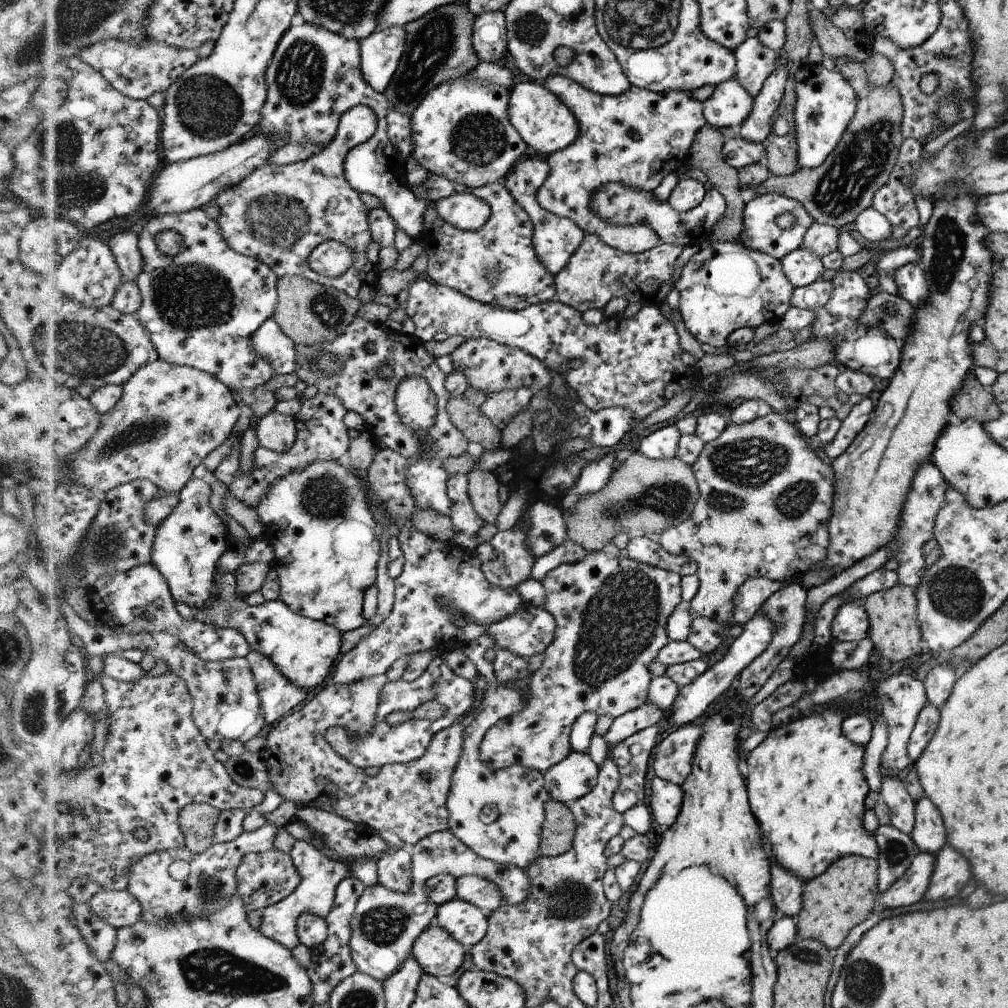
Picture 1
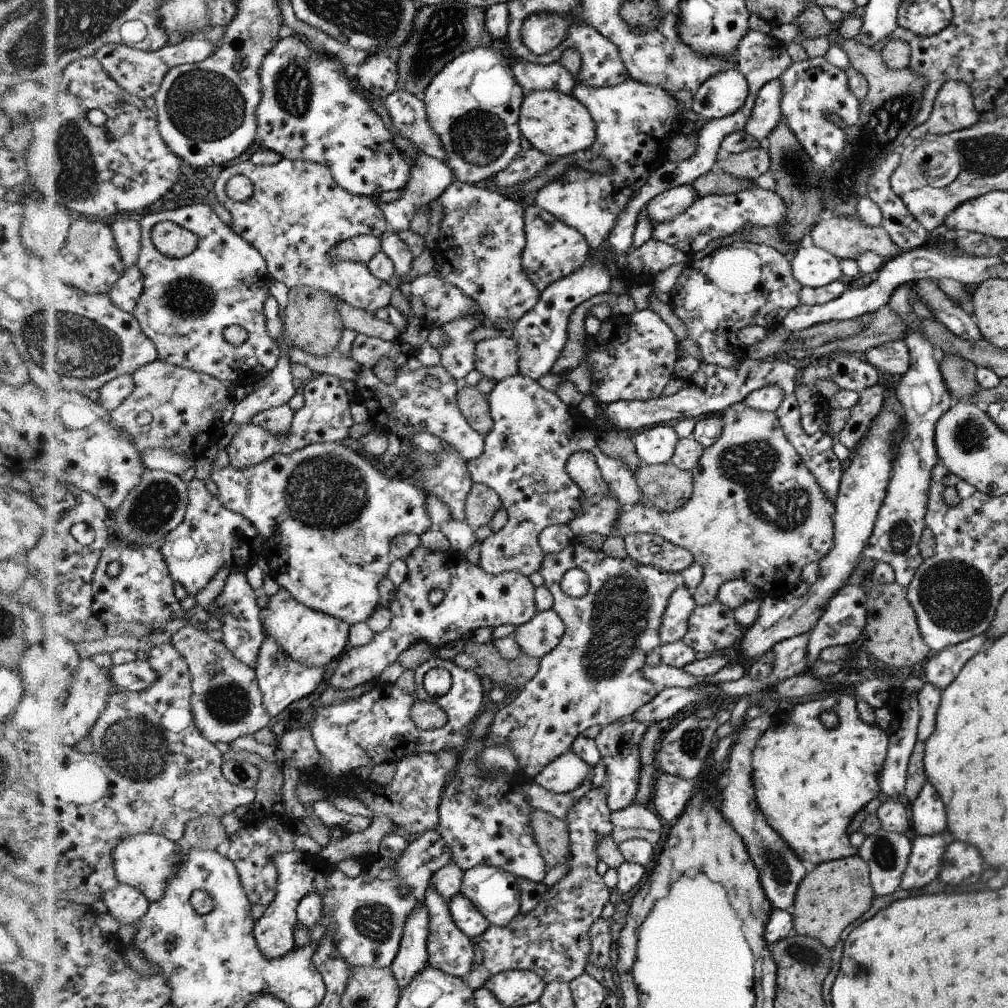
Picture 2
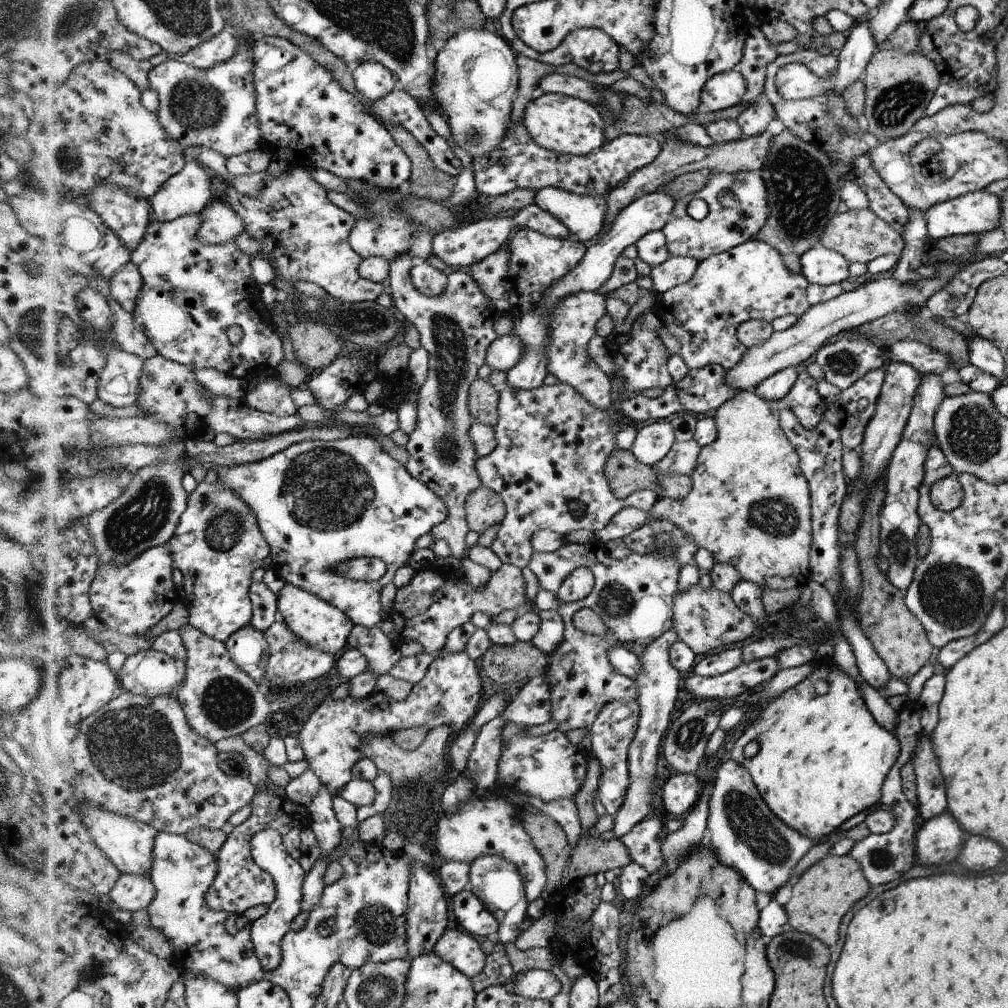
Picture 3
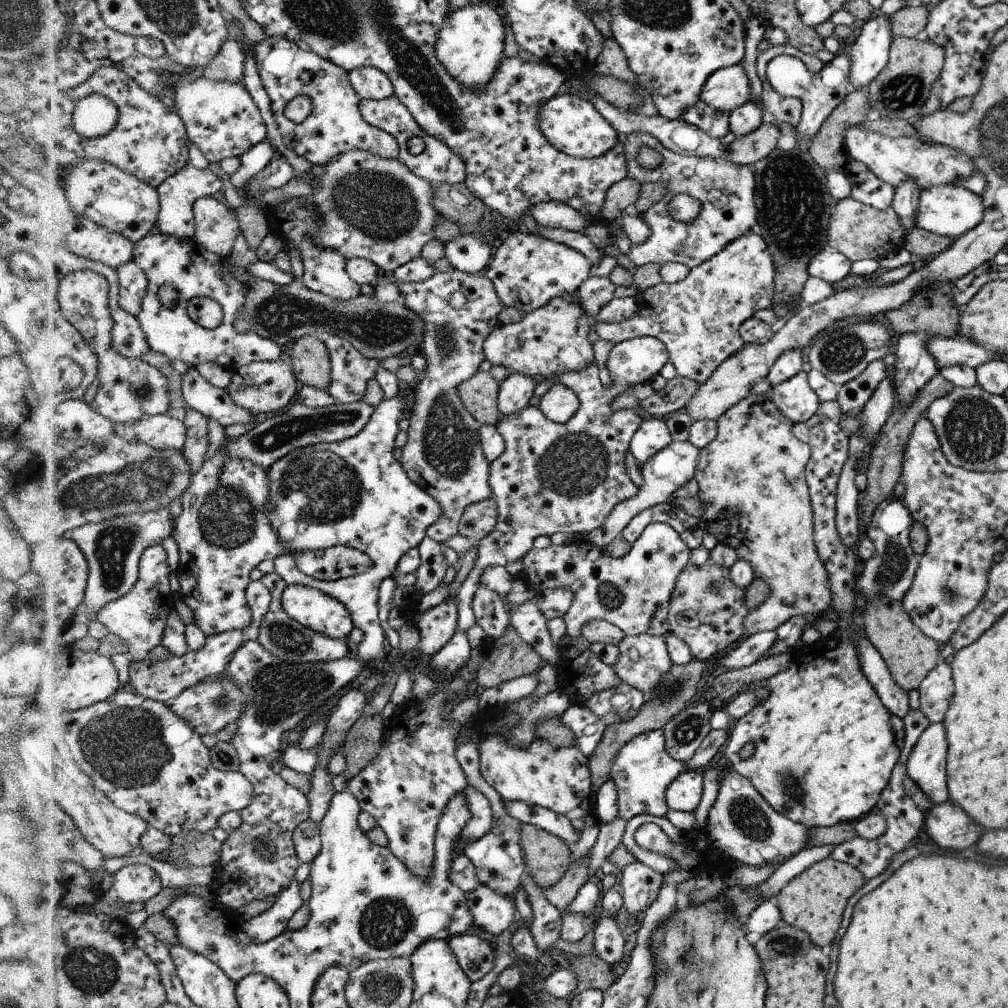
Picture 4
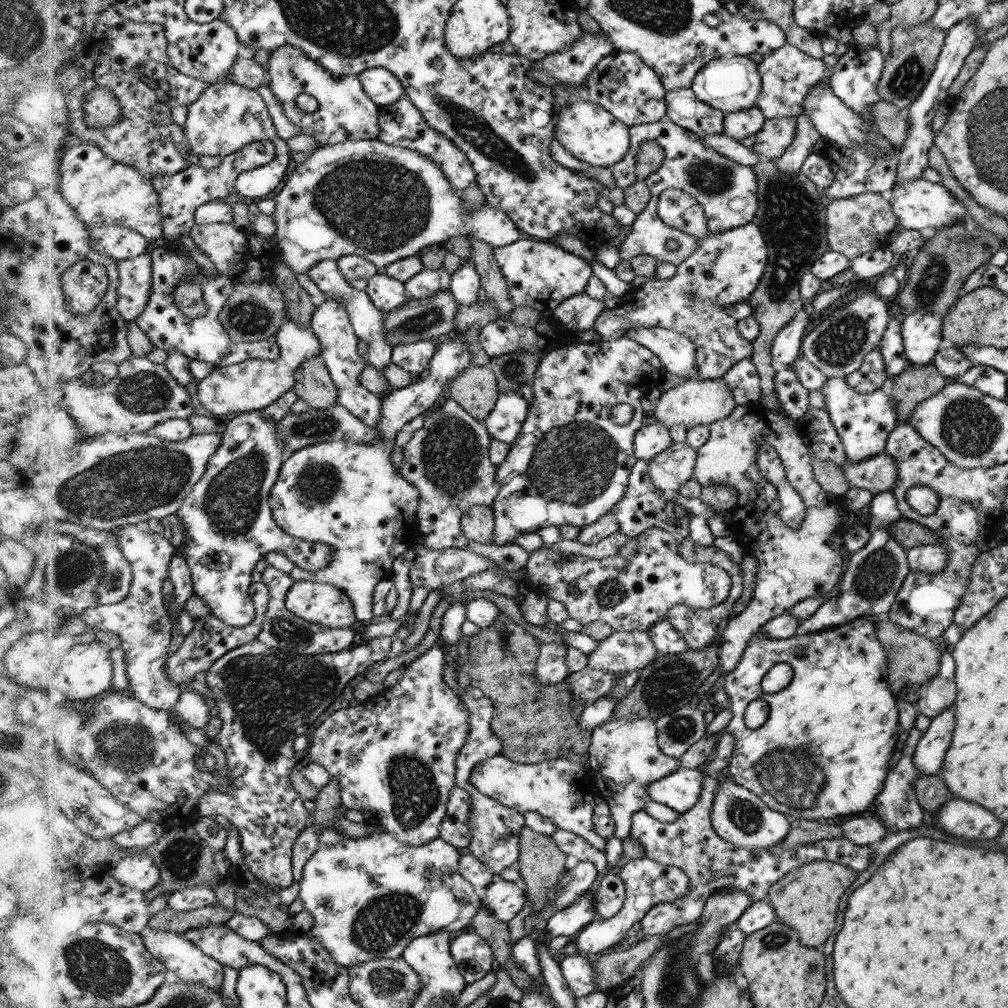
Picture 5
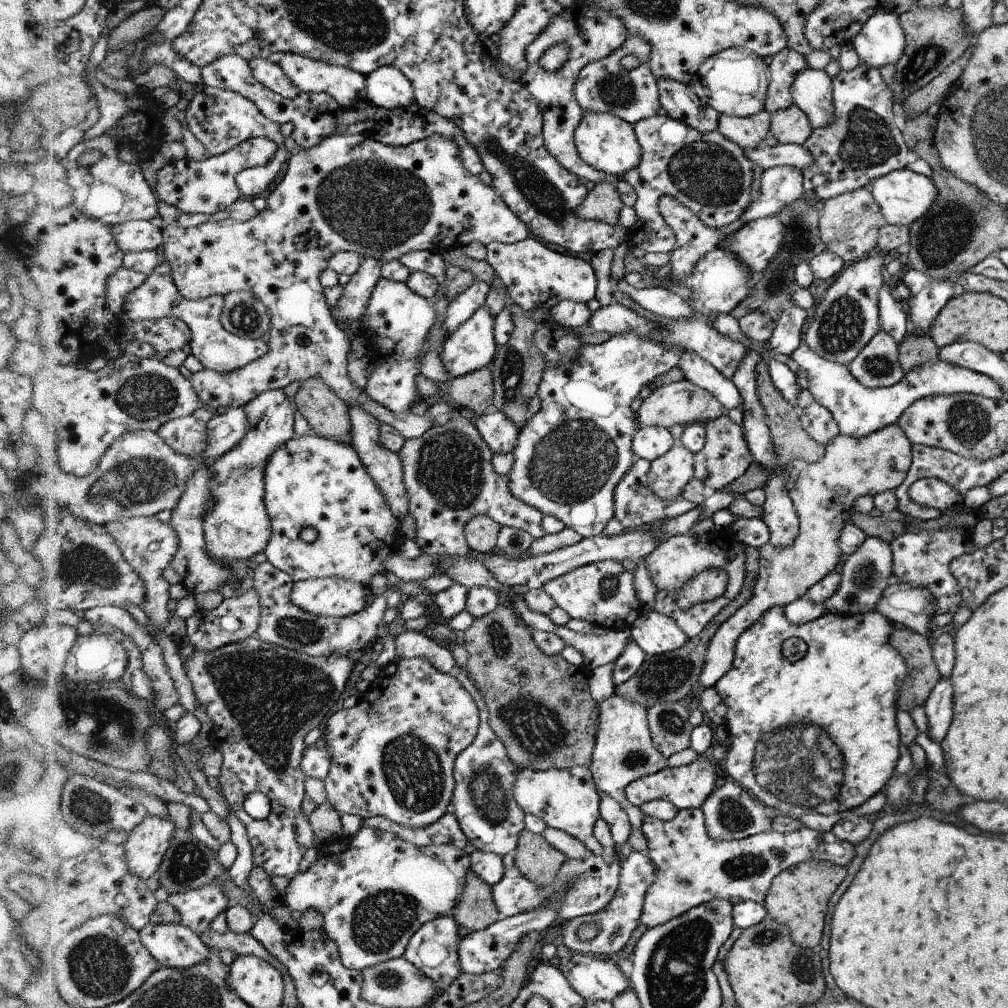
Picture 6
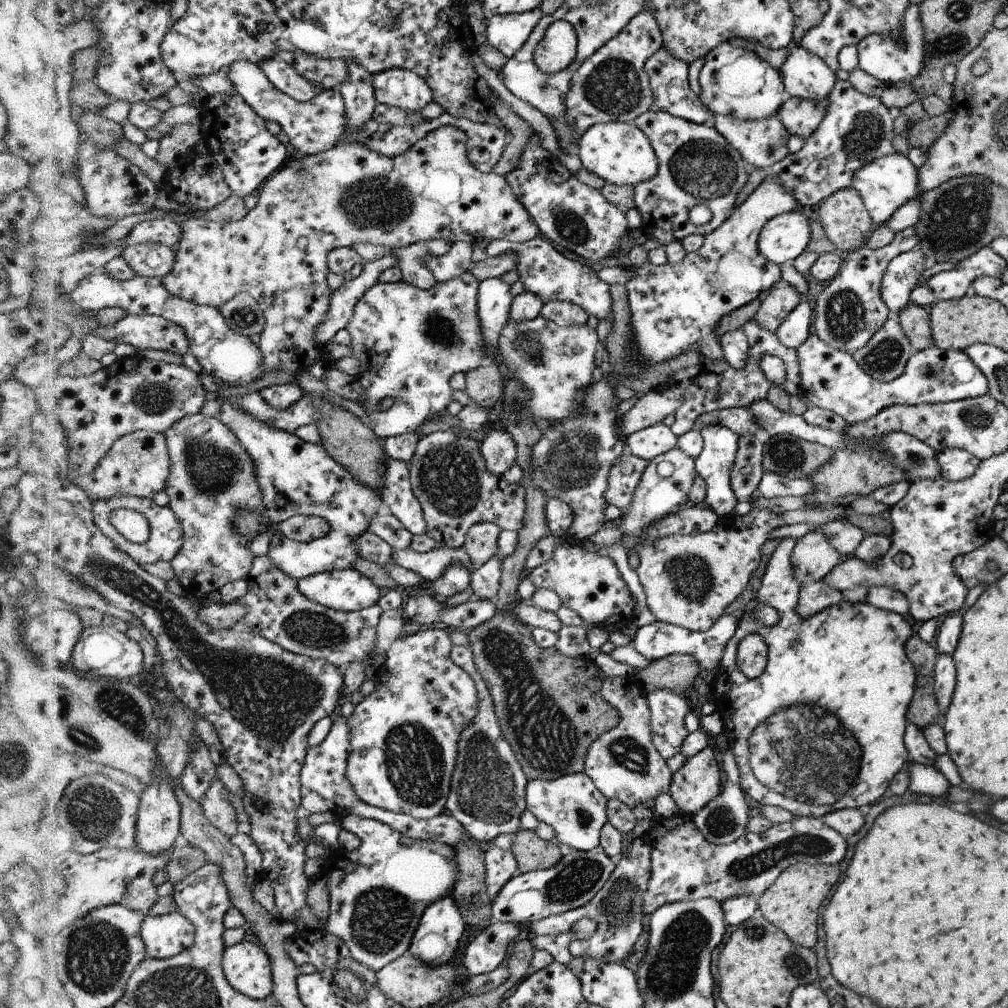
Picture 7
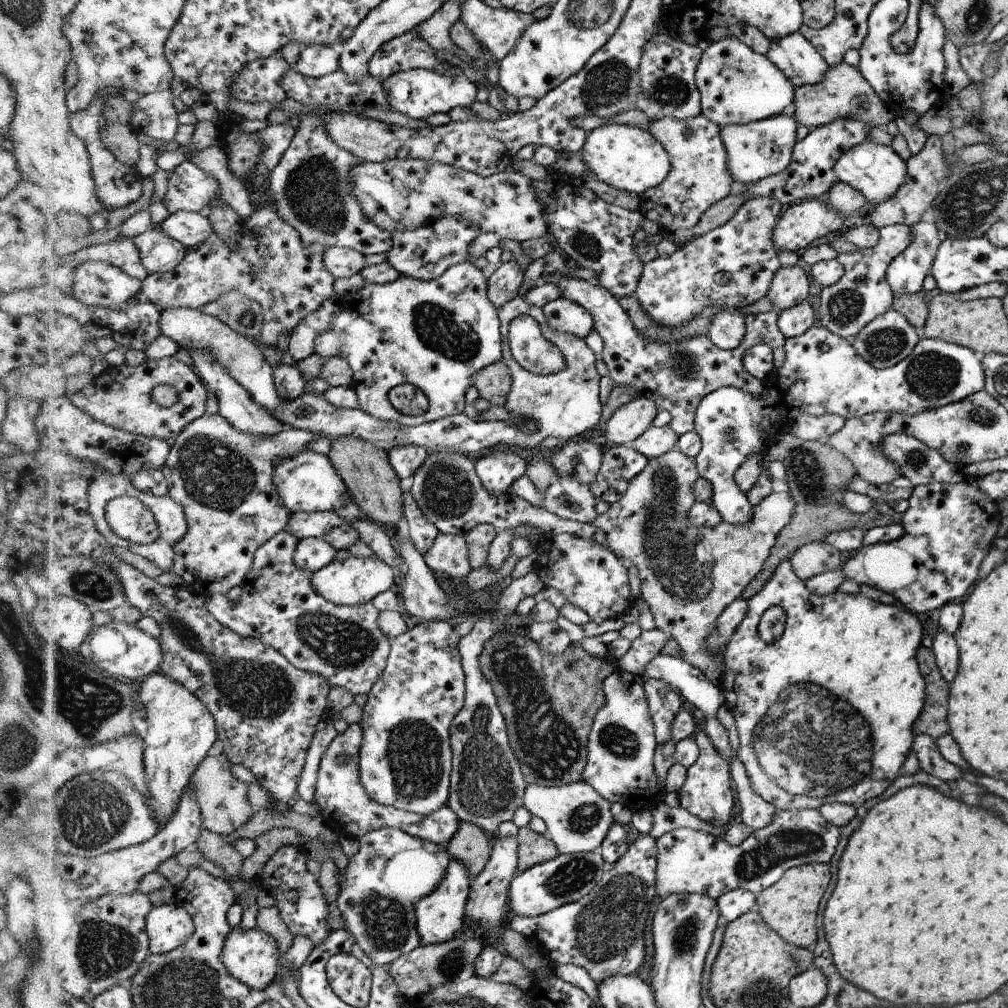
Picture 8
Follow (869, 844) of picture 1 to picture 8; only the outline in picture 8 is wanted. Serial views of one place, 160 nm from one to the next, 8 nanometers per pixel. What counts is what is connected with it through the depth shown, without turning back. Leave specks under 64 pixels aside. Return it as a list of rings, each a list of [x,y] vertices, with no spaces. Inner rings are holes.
[[[791,559],[782,561],[780,565],[777,566],[776,573],[773,574],[772,578],[766,584],[765,588],[761,590],[760,593],[756,596],[747,600],[748,610],[744,620],[736,627],[736,630],[733,632],[733,635],[730,637],[730,640],[727,642],[727,645],[724,648],[723,652],[723,662],[725,663],[725,673],[718,684],[718,688],[721,690],[721,693],[725,696],[725,705],[726,708],[732,712],[735,720],[735,726],[739,734],[739,746],[737,754],[739,756],[740,762],[744,765],[748,780],[750,781],[750,786],[753,788],[755,793],[758,793],[766,802],[773,804],[778,811],[787,811],[787,810],[804,810],[804,809],[814,809],[819,810],[821,806],[832,804],[832,803],[844,803],[847,805],[852,805],[859,807],[864,805],[866,801],[870,799],[879,797],[882,794],[886,794],[890,785],[897,780],[898,776],[902,772],[902,766],[906,756],[908,756],[908,750],[913,747],[912,740],[915,740],[914,734],[912,734],[913,726],[917,718],[922,714],[924,706],[924,694],[926,694],[926,686],[924,686],[924,677],[921,674],[920,666],[917,662],[917,654],[920,650],[920,640],[922,640],[922,624],[920,620],[914,616],[912,611],[906,612],[906,608],[900,604],[887,605],[882,604],[881,602],[875,601],[874,599],[868,598],[866,595],[863,595],[860,591],[857,592],[845,592],[843,589],[838,590],[838,592],[831,595],[817,595],[813,592],[810,592],[808,586],[806,586],[805,581],[803,581],[793,569]],[[770,607],[782,607],[785,612],[785,629],[782,633],[782,636],[779,639],[776,639],[774,642],[767,643],[760,635],[760,622],[762,616],[766,610]]]

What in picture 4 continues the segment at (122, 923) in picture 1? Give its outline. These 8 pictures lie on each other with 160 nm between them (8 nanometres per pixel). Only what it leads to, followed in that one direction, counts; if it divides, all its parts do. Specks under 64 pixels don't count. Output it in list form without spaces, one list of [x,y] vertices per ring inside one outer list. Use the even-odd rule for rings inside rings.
[[[126,865],[115,873],[115,894],[130,904],[144,904],[162,892],[162,880],[150,865]]]

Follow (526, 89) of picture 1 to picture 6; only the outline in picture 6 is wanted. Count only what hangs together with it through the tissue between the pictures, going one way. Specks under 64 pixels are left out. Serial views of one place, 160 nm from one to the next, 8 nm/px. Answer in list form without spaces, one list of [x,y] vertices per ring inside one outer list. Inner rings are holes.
[[[585,111],[575,132],[578,154],[590,166],[618,177],[641,164],[642,150],[633,125],[612,113]]]

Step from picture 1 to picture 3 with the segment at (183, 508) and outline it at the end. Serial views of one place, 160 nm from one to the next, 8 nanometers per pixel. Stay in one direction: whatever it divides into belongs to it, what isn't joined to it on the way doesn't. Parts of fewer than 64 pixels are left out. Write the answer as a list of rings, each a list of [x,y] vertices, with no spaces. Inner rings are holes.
[[[221,478],[215,484],[200,483],[191,493],[188,510],[169,547],[175,566],[184,574],[184,588],[188,593],[185,602],[190,609],[190,624],[226,643],[238,630],[253,622],[255,606],[251,590],[255,583],[254,572],[264,568],[273,550],[253,508],[236,491],[227,487]]]

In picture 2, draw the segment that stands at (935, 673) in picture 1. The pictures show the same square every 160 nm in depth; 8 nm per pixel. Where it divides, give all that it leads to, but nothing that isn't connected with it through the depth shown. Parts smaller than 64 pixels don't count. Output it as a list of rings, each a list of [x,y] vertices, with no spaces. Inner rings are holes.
[[[982,634],[934,654],[924,669],[924,681],[939,688],[942,692],[960,674],[966,662],[984,649],[987,644],[988,640]]]

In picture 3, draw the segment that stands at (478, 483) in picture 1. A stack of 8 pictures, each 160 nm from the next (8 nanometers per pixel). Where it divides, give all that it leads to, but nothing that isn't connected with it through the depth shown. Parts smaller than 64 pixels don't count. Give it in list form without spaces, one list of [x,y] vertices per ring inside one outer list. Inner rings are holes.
[[[480,485],[468,498],[465,505],[469,530],[479,534],[494,524],[500,524],[505,518],[505,501],[497,491]]]

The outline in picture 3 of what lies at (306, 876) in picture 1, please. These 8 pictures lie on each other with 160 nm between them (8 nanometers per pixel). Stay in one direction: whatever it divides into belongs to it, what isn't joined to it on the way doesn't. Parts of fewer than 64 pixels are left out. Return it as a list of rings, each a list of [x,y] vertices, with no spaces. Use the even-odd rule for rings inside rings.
[[[268,829],[258,833],[253,840],[253,855],[264,870],[274,875],[277,882],[277,901],[270,906],[269,911],[263,917],[251,924],[251,933],[262,964],[266,970],[276,970],[282,966],[283,942],[286,935],[292,931],[294,918],[302,911],[300,908],[303,901],[302,880],[305,880],[304,876],[307,874],[293,854],[290,854],[285,838],[279,830]]]

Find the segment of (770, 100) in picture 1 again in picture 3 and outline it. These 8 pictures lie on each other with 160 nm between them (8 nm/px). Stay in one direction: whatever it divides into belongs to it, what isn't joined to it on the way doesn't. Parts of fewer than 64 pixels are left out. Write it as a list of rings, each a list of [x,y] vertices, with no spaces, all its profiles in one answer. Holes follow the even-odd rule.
[[[762,92],[736,120],[738,126],[741,126],[744,136],[755,137],[766,132],[768,124],[776,119],[776,116],[777,111],[774,110],[773,104]]]

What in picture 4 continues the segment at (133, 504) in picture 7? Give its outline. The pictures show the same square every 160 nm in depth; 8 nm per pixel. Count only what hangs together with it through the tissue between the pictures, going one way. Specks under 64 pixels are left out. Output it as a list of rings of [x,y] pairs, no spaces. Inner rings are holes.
[[[162,543],[145,550],[141,558],[141,575],[138,584],[123,598],[106,605],[99,614],[99,619],[112,633],[128,642],[130,652],[138,661],[145,661],[156,646],[163,644],[169,618],[175,610],[176,601],[172,599],[174,591],[170,584],[172,570],[168,558],[170,556]]]

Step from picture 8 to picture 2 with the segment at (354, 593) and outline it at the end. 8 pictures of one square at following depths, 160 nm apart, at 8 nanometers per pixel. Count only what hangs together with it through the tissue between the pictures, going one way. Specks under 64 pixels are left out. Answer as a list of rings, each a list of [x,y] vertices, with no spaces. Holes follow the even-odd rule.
[[[284,588],[269,598],[262,616],[268,637],[277,639],[294,660],[305,664],[306,667],[328,666],[349,647],[350,626],[347,622],[308,608],[305,604],[299,603],[292,592]]]

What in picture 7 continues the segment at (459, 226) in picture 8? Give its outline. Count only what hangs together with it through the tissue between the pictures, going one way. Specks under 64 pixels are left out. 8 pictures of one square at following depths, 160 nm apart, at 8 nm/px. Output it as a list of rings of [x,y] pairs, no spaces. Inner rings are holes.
[[[432,239],[424,242],[417,242],[413,245],[394,249],[390,252],[397,258],[403,281],[410,283],[419,289],[429,289],[436,285],[437,279],[433,272],[425,265],[426,255],[443,255],[452,246],[447,240]]]

